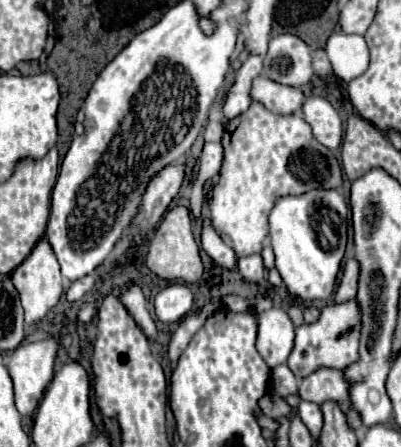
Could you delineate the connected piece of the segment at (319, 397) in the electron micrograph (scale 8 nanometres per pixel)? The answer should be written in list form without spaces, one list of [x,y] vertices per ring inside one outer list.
[[[317,369],[313,377],[305,377],[301,381],[299,395],[301,399],[313,401],[313,403],[325,403],[325,401],[337,403],[343,409],[347,417],[347,425],[353,431],[357,431],[363,425],[361,417],[357,415],[349,399],[349,381],[345,373],[339,369]]]

